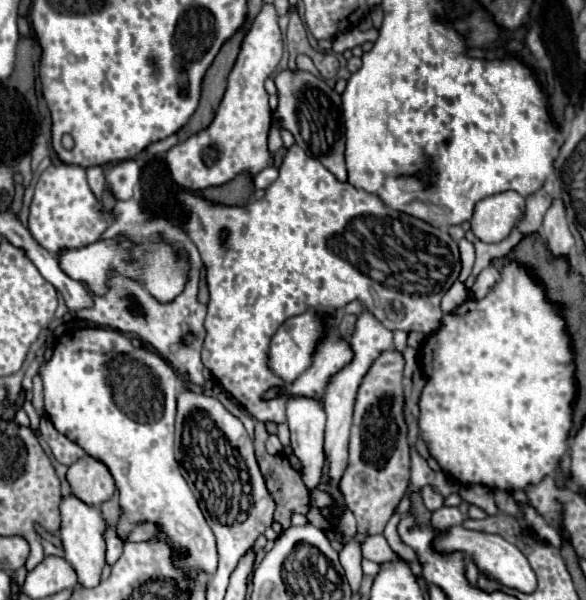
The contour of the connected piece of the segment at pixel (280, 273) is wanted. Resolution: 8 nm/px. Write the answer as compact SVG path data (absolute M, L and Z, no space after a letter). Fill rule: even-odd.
M292 146L288 148L282 166L280 166L280 176L274 184L270 184L266 188L264 198L250 202L246 206L224 206L224 204L216 204L210 202L194 192L188 190L180 190L176 192L176 202L180 204L180 208L186 212L186 234L192 238L192 242L198 246L202 262L206 266L208 272L208 288L210 288L210 302L208 302L208 316L204 322L206 328L206 338L204 338L204 348L202 348L202 362L204 366L222 382L222 386L256 418L262 422L276 422L282 424L286 422L286 414L284 414L284 390L286 390L286 382L282 378L278 378L270 366L268 366L268 348L270 348L270 340L276 334L276 330L280 328L280 324L296 314L306 312L308 308L344 308L348 302L352 302L354 298L358 298L388 330L404 330L404 332L422 332L422 334L432 334L438 326L440 326L440 318L442 318L442 310L440 310L440 300L444 296L444 292L454 284L454 280L458 280L460 274L460 254L458 254L458 244L450 238L448 232L444 232L442 228L434 228L430 224L426 224L424 220L418 220L414 216L408 214L400 214L398 210L388 208L376 194L366 194L364 190L358 190L354 186L350 186L348 182L338 182L338 178L334 178L334 174L330 170L326 170L318 160L310 158L300 146ZM220 230L228 230L228 238L226 242L220 242ZM276 388L278 394L274 398L264 398L264 392Z

